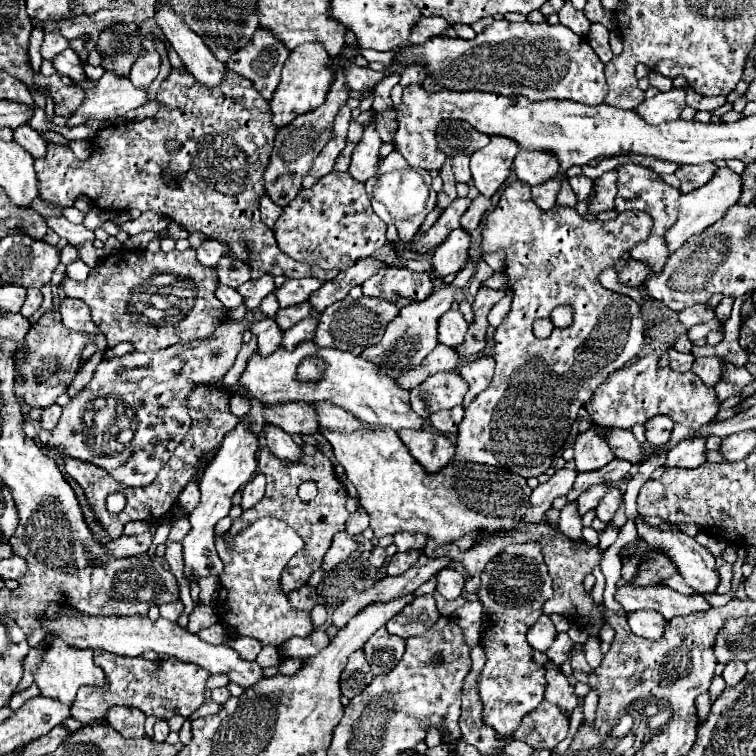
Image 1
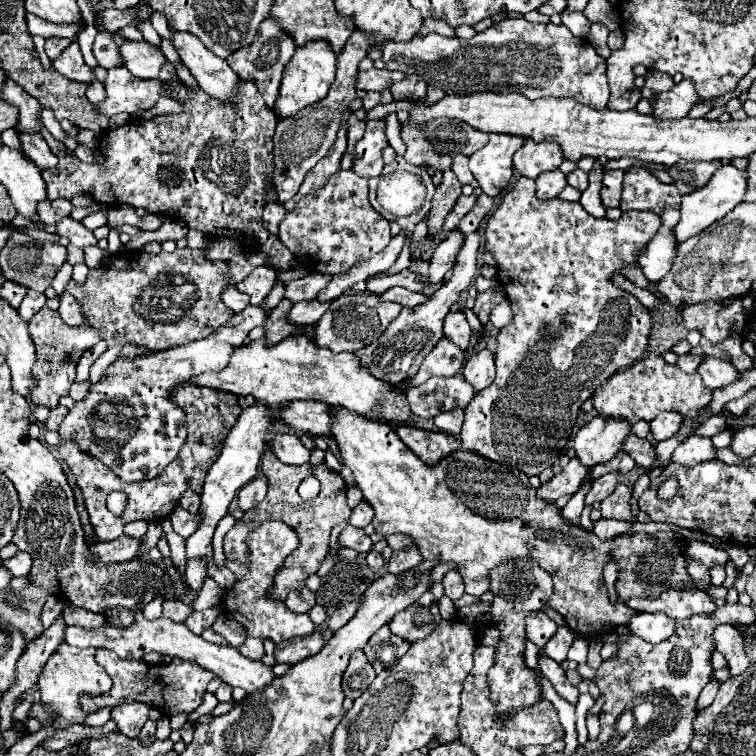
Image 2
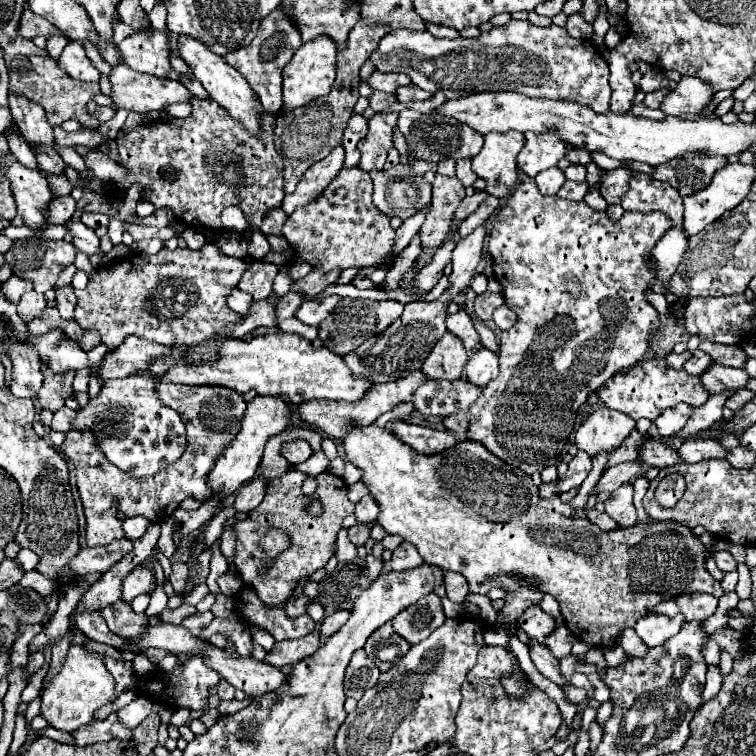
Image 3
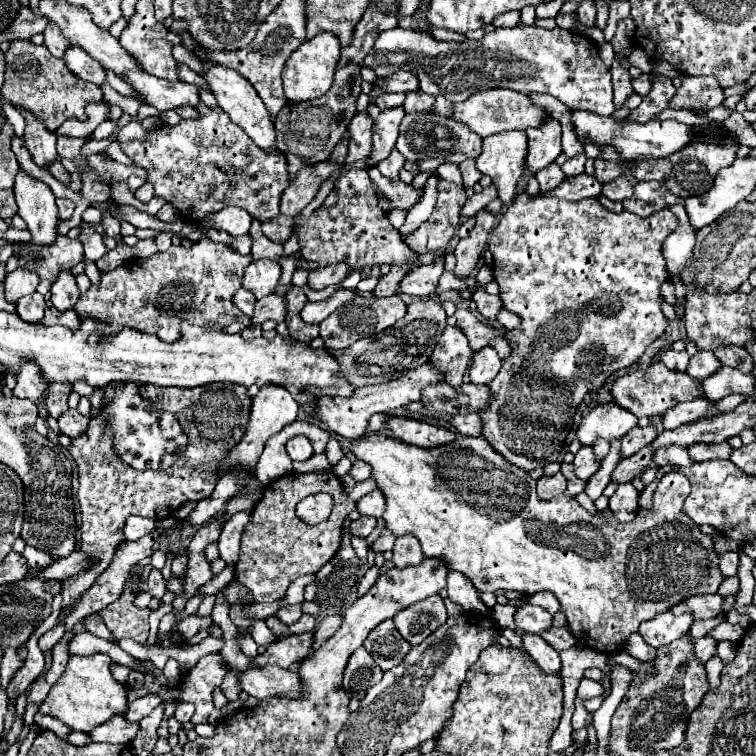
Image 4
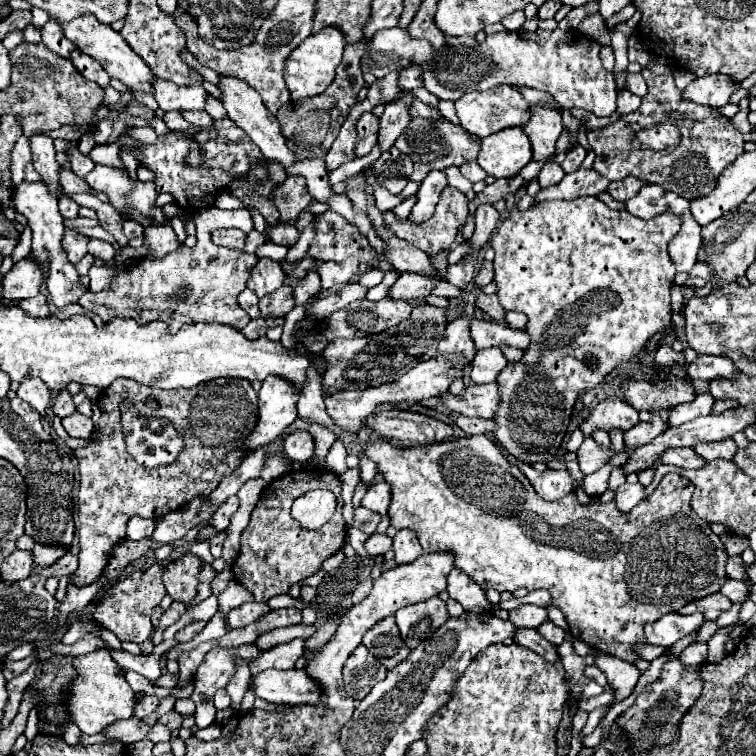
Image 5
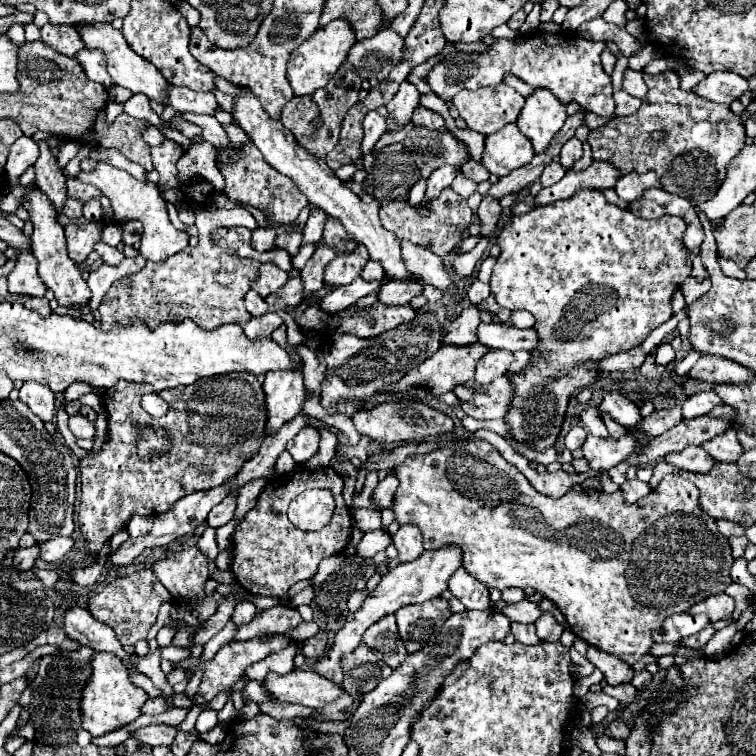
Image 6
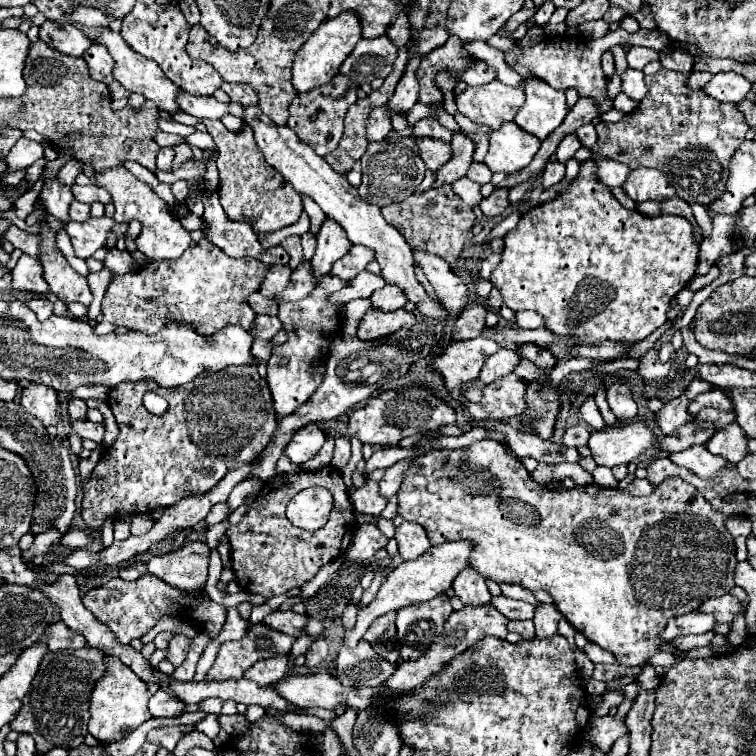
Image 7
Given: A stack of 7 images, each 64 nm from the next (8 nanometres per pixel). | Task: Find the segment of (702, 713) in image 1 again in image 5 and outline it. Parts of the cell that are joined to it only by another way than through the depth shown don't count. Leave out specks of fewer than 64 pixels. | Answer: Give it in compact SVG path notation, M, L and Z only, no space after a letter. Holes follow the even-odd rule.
M734 626L720 628L710 640L708 640L708 662L720 662L726 656L726 640L730 640L730 632Z

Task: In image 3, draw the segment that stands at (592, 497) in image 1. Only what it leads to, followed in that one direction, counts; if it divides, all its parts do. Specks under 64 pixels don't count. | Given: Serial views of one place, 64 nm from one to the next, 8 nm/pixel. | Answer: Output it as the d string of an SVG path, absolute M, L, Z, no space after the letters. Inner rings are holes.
M636 458L634 462L624 462L624 464L616 464L612 468L608 468L602 478L598 480L598 488L596 494L600 492L614 492L616 488L620 488L620 484L628 484L634 482L636 476L642 474L644 462L640 458Z

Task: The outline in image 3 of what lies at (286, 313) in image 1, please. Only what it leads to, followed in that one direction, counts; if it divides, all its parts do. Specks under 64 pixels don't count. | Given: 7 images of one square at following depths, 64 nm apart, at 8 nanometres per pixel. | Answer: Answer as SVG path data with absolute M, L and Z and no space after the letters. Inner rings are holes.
M336 294L326 300L304 300L304 304L296 312L296 318L302 320L304 324L318 326L324 320L324 316L328 316L340 300L342 296L336 296Z

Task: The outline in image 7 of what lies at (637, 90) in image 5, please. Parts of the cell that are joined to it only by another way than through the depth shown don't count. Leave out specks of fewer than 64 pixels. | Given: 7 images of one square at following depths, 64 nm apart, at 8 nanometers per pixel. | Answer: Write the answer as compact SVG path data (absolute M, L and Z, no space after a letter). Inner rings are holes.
M628 68L624 74L622 74L622 92L624 94L632 94L630 98L638 102L638 94L646 94L646 84L644 84L644 74L640 70L632 70ZM624 78L626 78L626 86L624 86Z

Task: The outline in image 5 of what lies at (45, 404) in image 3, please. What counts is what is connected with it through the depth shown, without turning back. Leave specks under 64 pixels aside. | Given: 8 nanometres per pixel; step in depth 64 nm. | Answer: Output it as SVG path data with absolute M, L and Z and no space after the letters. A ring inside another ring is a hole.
M62 390L62 392L54 398L54 402L52 402L52 412L54 412L56 416L60 416L60 418L70 416L72 412L76 412L76 404L72 402L72 396L68 394L68 390Z

